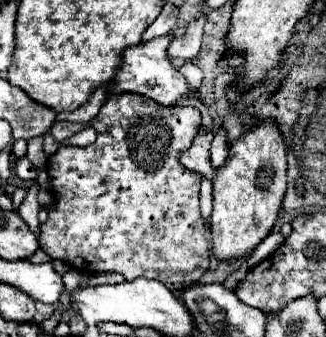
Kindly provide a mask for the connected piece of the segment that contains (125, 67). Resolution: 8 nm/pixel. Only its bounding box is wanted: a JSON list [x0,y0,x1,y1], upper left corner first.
[112,35,194,105]

